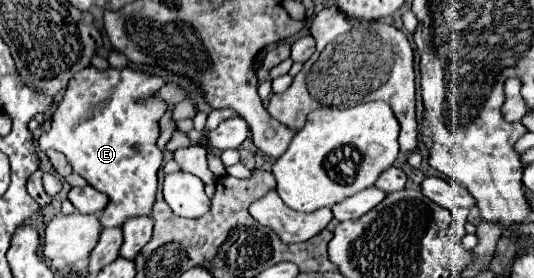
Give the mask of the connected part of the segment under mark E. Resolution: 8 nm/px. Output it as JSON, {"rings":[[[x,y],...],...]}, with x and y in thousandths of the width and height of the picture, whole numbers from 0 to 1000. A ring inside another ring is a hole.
{"rings":[[[165,237],[142,266],[146,273],[135,273],[135,288],[127,295],[116,367],[101,381],[94,475],[71,496],[75,540],[101,532],[116,547],[131,576],[142,626],[157,633],[165,662],[176,669],[180,683],[202,698],[206,712],[202,748],[191,755],[184,777],[191,813],[228,813],[232,791],[243,777],[270,777],[270,770],[277,777],[292,719],[296,604],[303,597],[303,547],[292,532],[292,504],[300,489],[296,439],[315,388],[311,367],[300,360],[292,338],[303,309],[315,302],[315,288],[303,273],[285,273],[262,252],[247,252],[243,237],[202,245],[202,252],[184,252],[176,237]],[[258,353],[270,353],[270,374],[255,374]]]}

